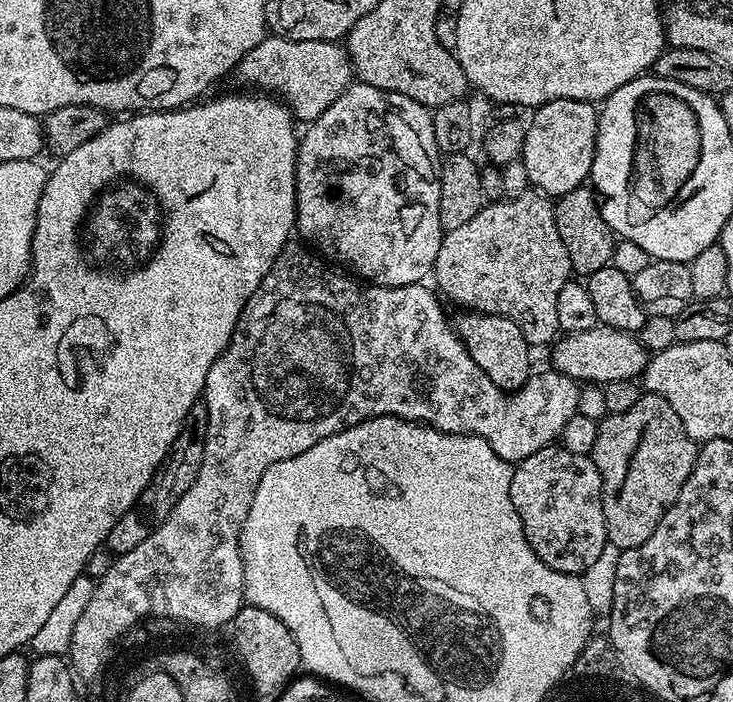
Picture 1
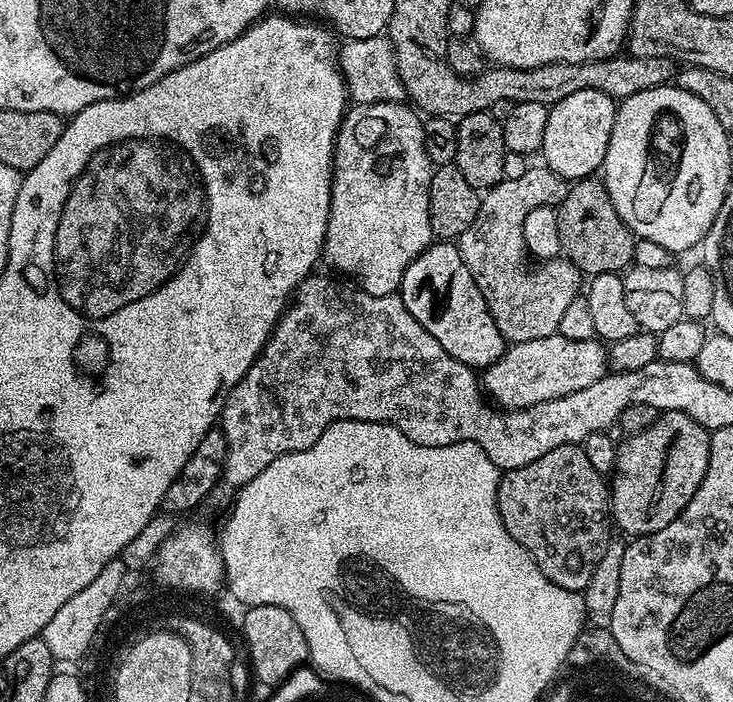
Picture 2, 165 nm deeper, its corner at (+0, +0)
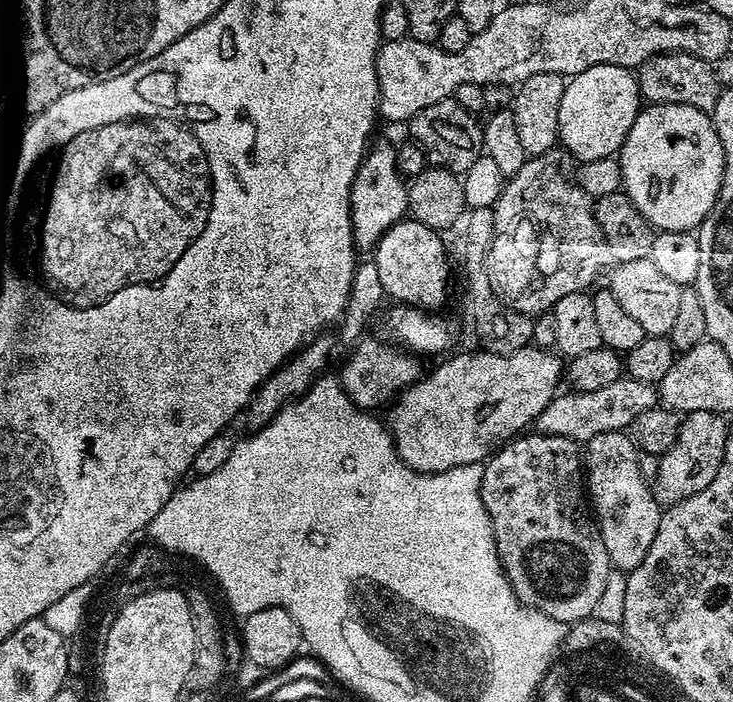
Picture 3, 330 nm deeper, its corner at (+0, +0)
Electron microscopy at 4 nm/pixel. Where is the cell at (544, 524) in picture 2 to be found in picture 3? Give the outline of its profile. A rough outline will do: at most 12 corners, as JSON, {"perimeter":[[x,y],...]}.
{"perimeter":[[521,434],[482,502],[521,604],[573,626],[613,567],[581,445]]}

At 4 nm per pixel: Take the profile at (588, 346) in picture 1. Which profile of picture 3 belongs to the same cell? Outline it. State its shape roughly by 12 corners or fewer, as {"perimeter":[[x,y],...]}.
{"perimeter":[[449,355],[386,423],[416,472],[487,461],[546,410],[561,357]]}

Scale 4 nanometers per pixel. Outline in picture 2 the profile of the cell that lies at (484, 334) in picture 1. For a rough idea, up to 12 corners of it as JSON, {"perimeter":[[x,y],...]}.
{"perimeter":[[433,242],[398,295],[466,367],[505,338],[455,243]]}

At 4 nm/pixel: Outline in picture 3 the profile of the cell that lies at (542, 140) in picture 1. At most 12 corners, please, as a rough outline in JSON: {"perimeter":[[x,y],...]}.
{"perimeter":[[590,66],[565,83],[559,147],[615,157],[641,107],[633,69]]}

